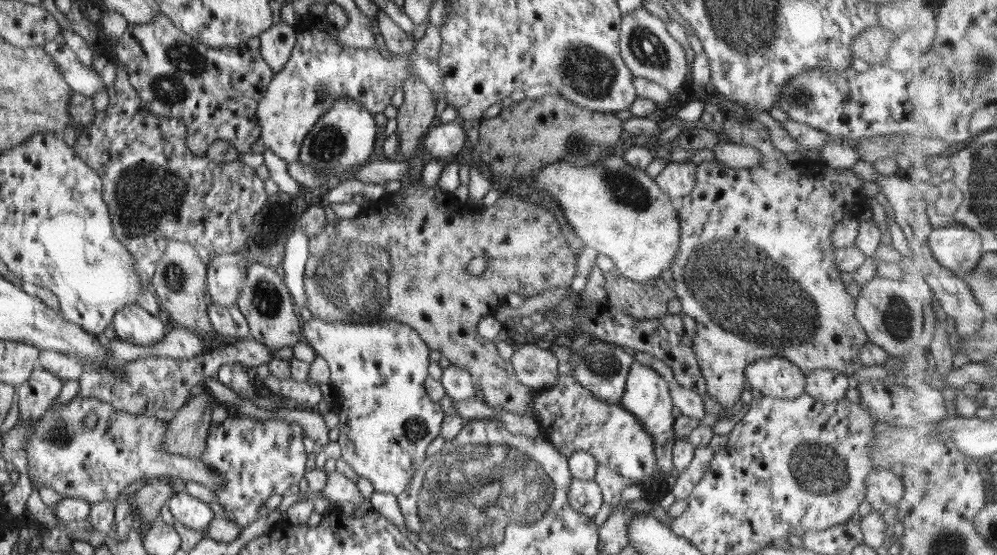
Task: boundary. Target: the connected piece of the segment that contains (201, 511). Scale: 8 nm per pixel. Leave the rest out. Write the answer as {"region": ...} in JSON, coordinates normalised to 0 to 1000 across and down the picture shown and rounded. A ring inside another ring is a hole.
{"region":[[[179,886],[170,903],[171,923],[175,935],[189,953],[206,962],[209,959],[209,944],[216,933],[209,908],[191,894],[188,886]]]}

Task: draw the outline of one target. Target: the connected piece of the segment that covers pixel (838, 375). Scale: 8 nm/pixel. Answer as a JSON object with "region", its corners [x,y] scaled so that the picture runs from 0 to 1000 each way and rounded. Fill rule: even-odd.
{"region":[[[820,665],[808,674],[807,706],[826,726],[848,715],[852,679],[841,667]]]}

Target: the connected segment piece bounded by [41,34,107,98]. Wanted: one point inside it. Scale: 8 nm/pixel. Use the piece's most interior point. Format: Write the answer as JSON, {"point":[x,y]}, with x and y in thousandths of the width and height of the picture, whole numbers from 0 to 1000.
{"point":[84,142]}

